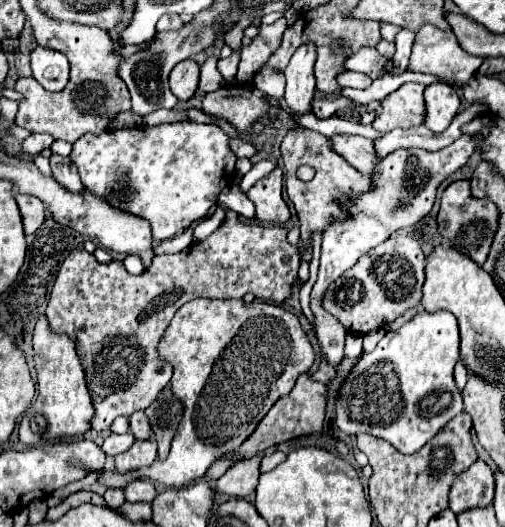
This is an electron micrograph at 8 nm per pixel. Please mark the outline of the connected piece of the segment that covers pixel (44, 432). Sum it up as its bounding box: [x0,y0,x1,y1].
[19,316,93,444]

